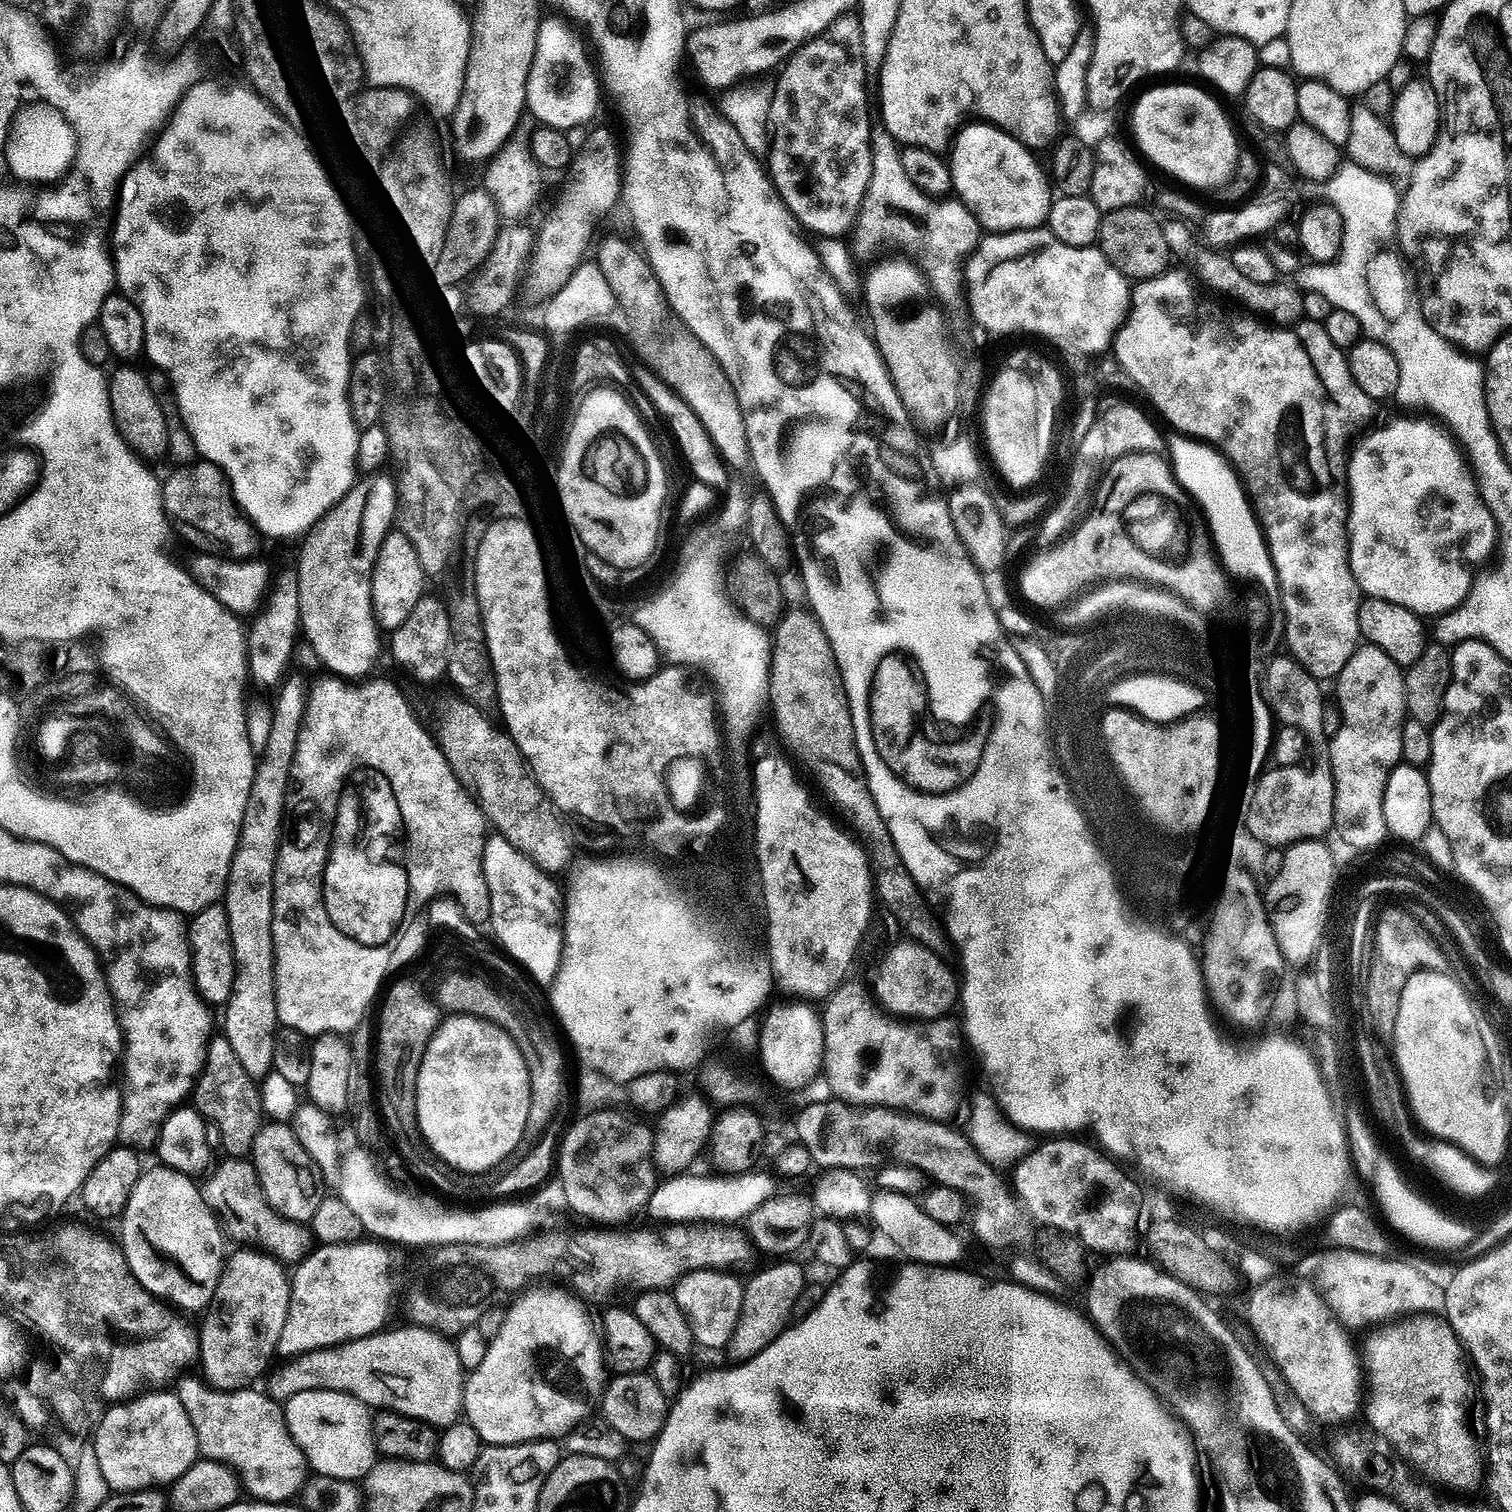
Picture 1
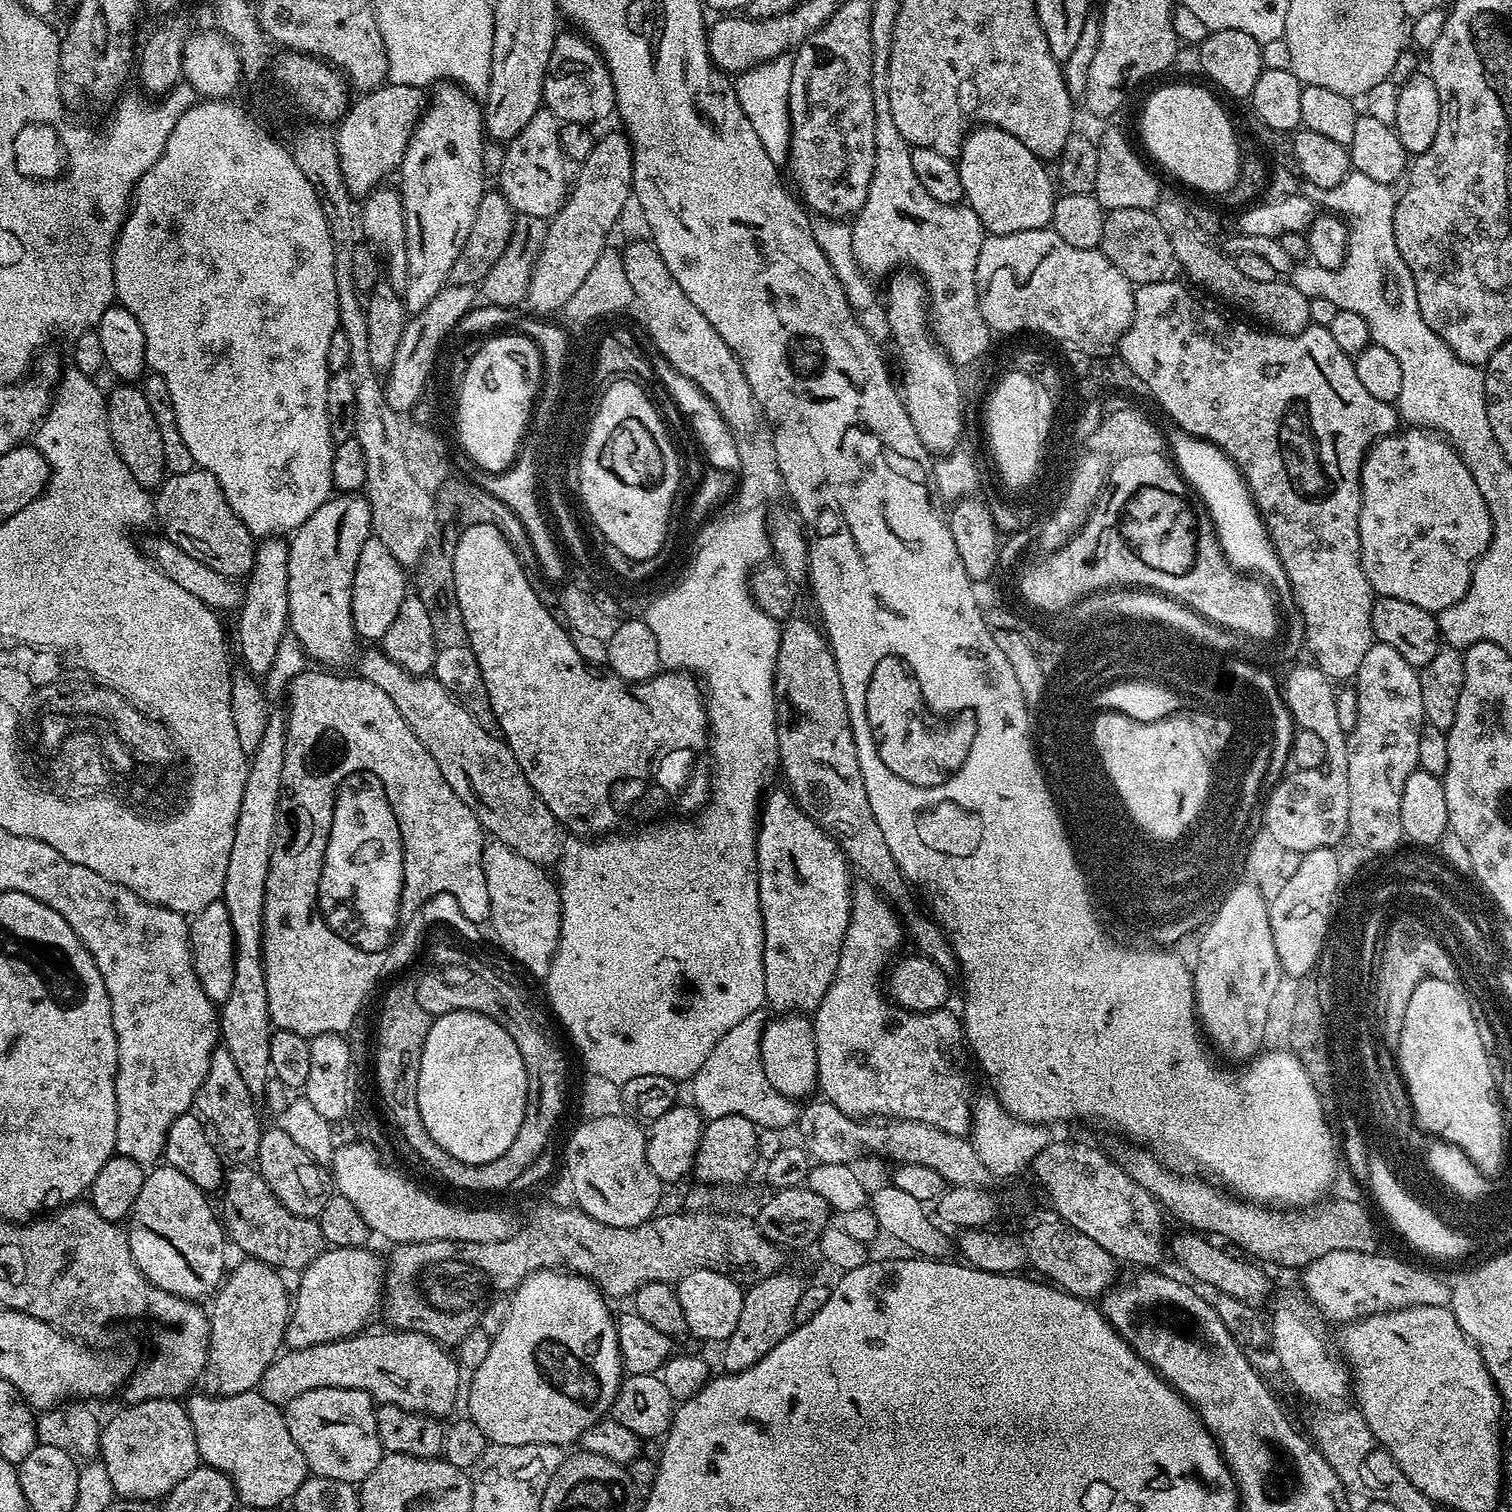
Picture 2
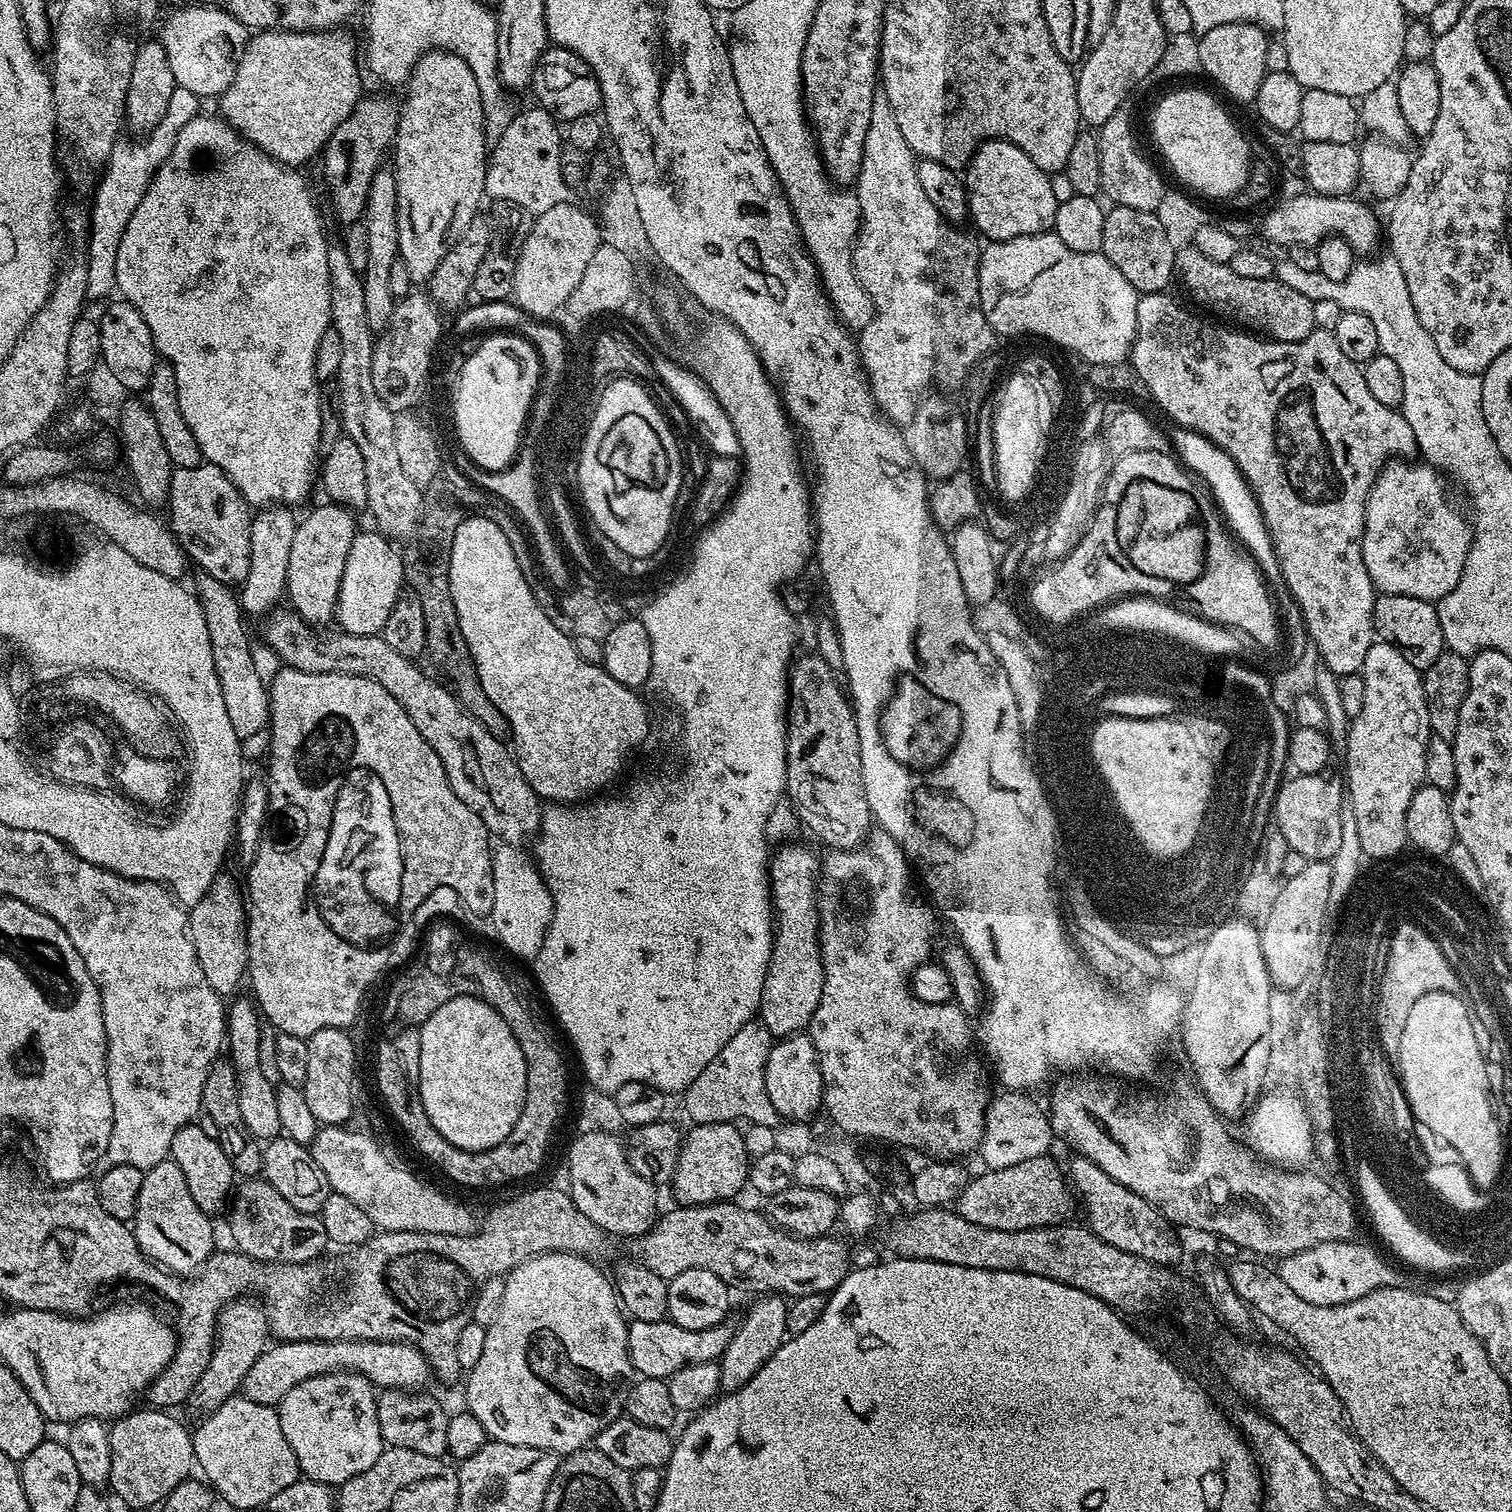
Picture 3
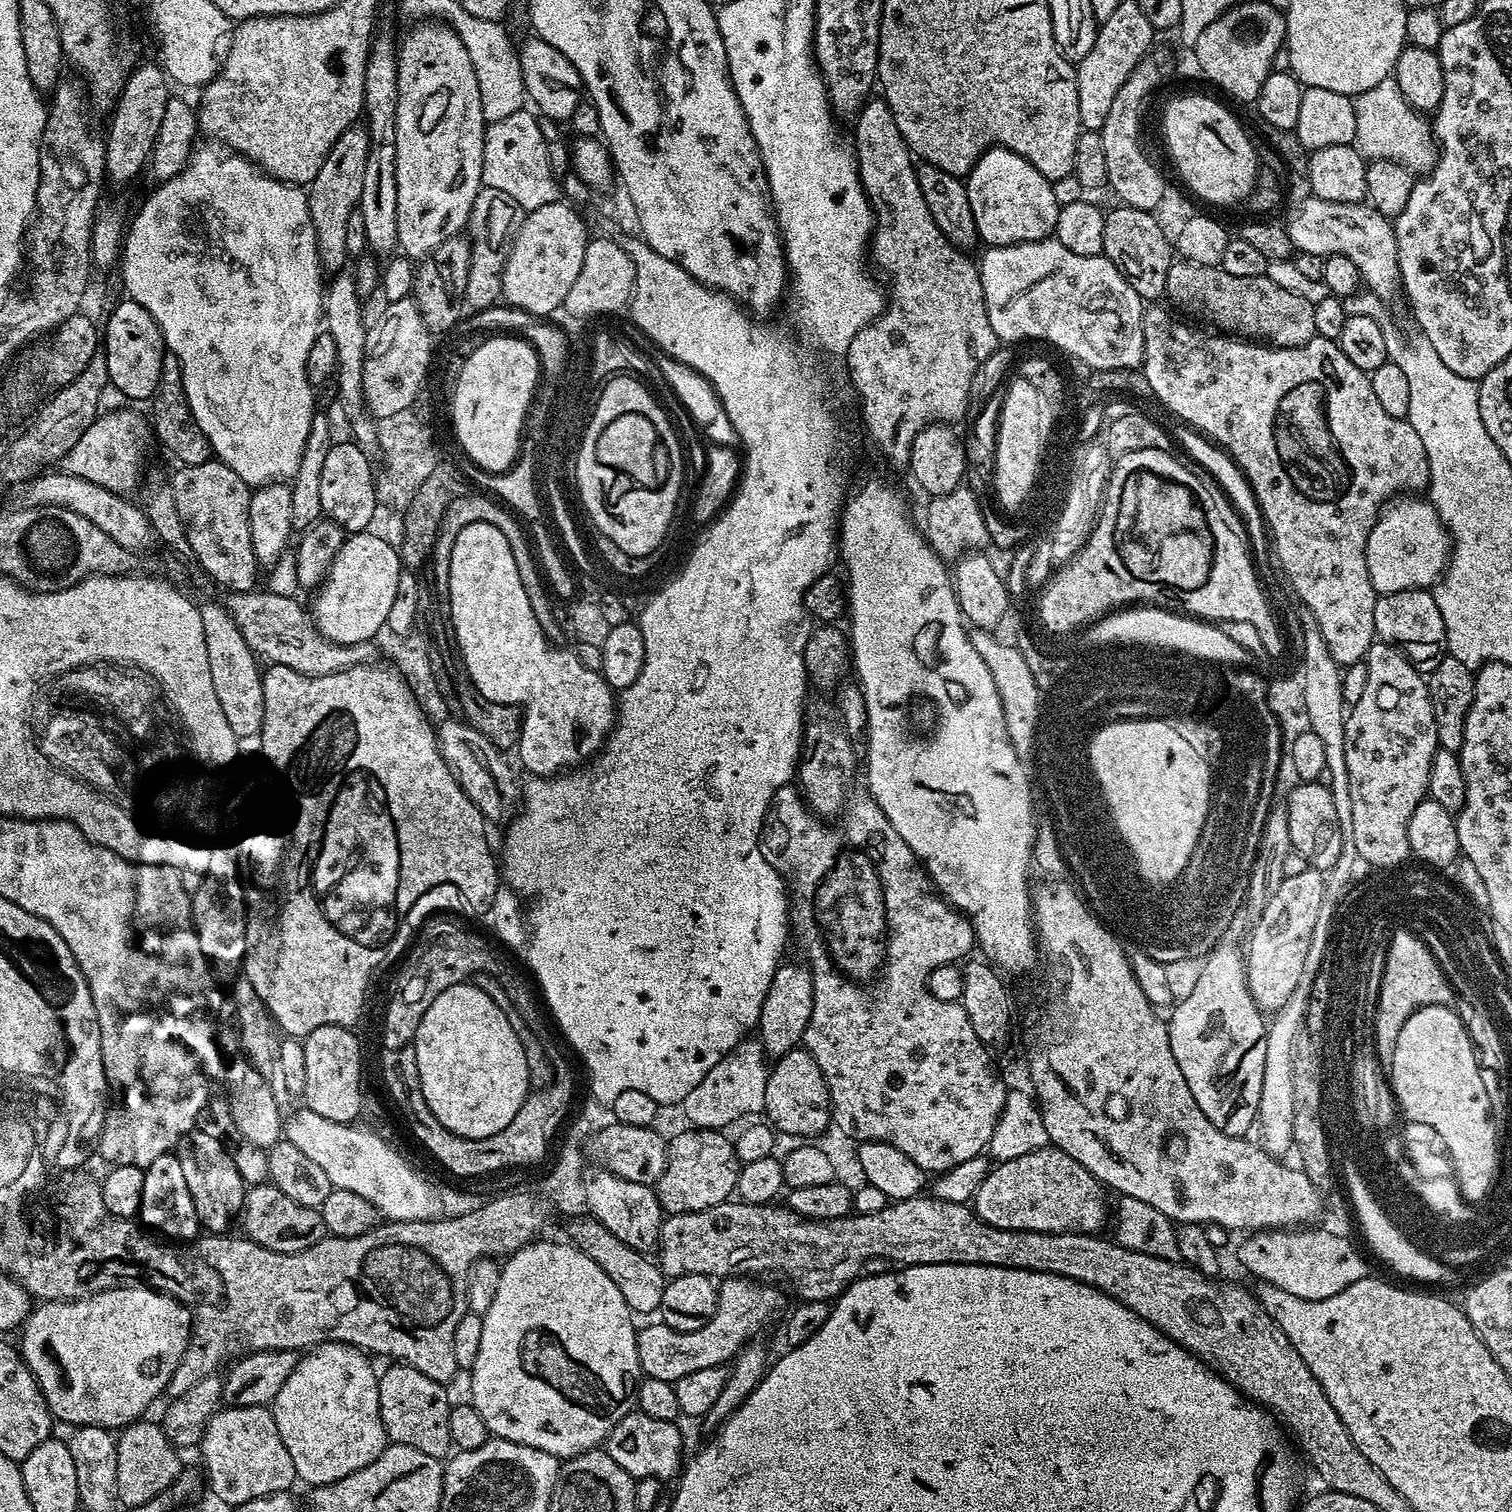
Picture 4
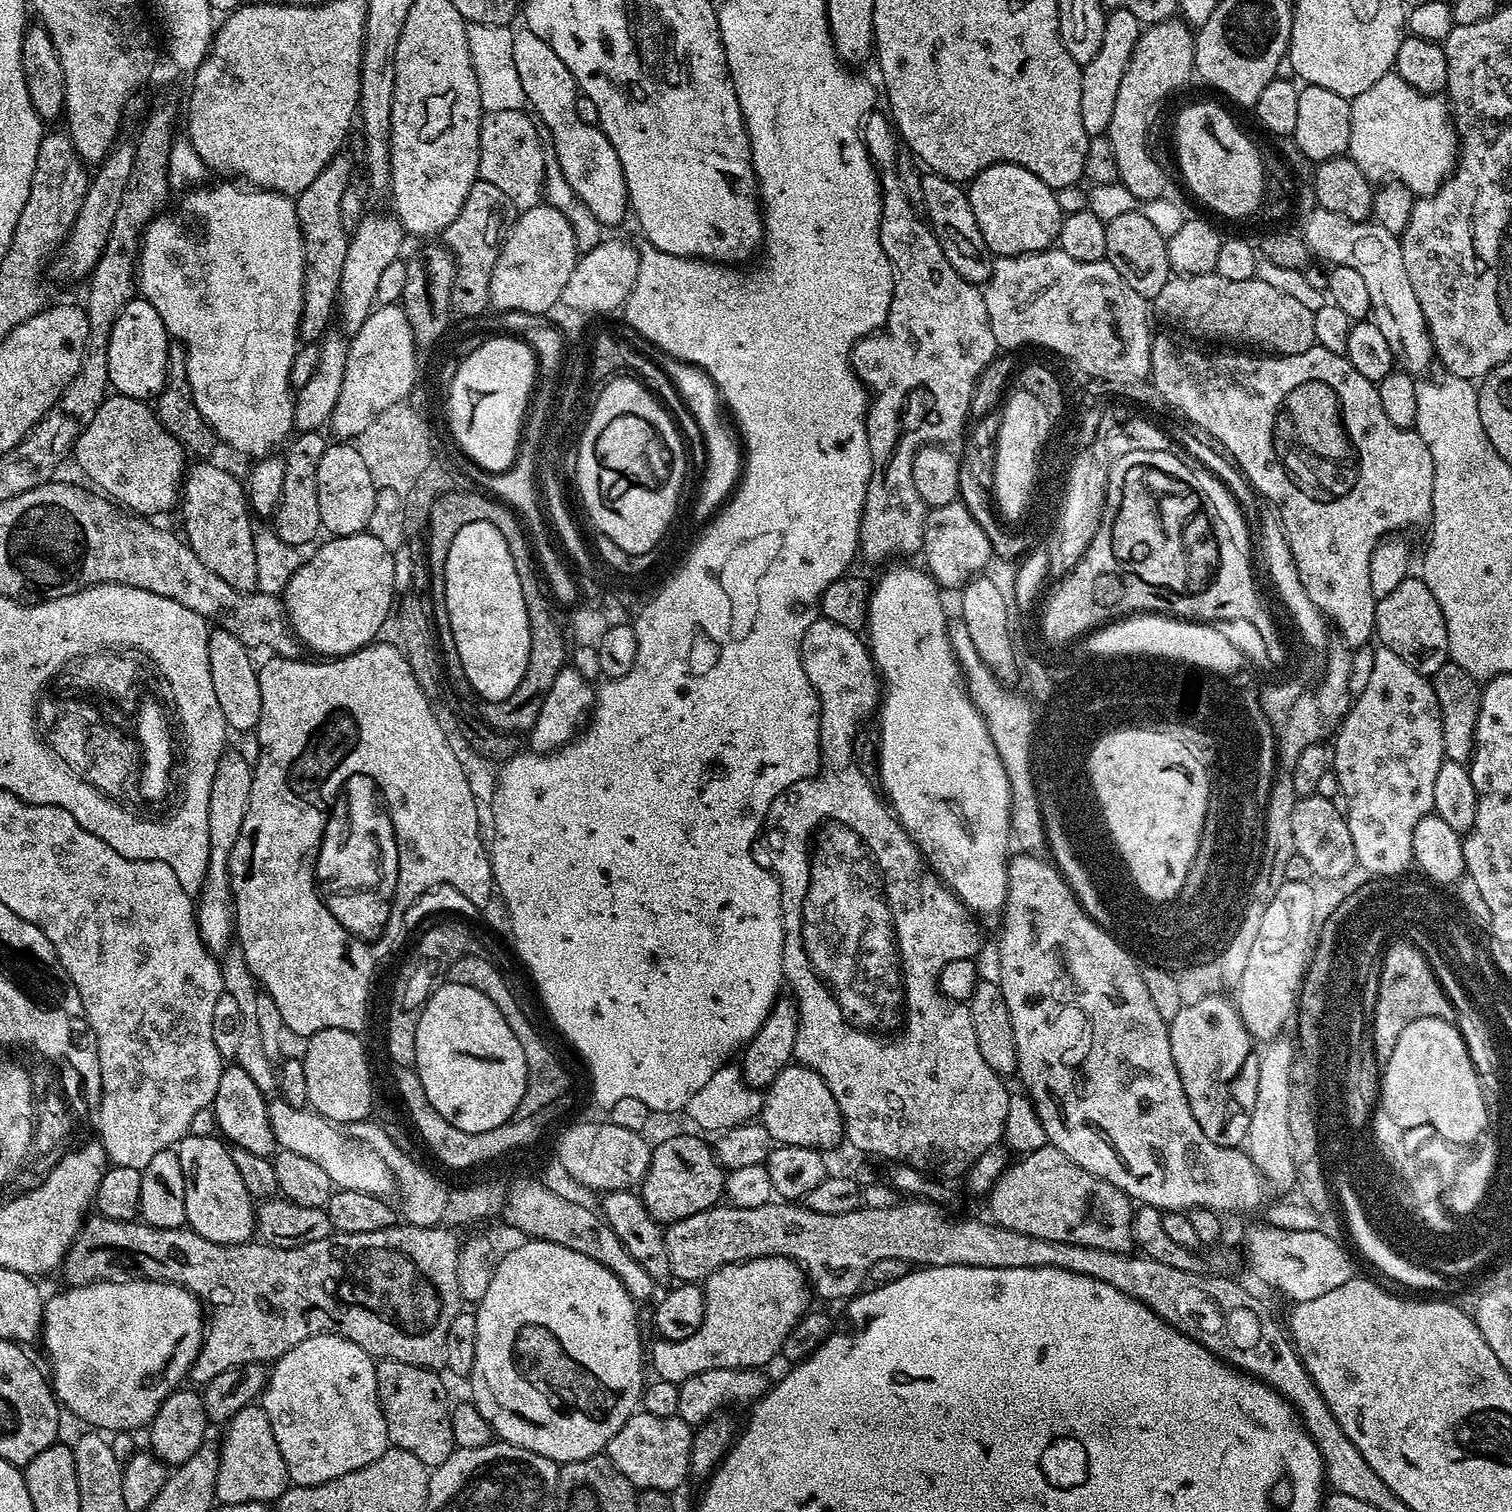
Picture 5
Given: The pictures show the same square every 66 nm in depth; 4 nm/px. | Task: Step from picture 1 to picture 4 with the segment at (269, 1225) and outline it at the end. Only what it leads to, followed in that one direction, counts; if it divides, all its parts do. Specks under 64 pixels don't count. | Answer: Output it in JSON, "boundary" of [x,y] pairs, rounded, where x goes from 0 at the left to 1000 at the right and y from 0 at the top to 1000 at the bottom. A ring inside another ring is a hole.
{"boundary":[[[179,782],[166,784],[162,788],[160,807],[161,804],[160,815],[163,819],[167,820],[176,827],[181,827],[187,829],[194,829],[202,827],[217,817],[216,808],[213,808],[211,799],[200,798],[194,795],[194,792],[187,790],[187,787],[184,787]]]}

